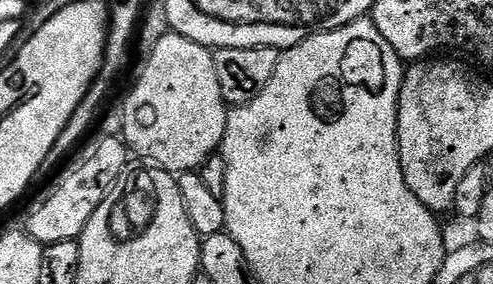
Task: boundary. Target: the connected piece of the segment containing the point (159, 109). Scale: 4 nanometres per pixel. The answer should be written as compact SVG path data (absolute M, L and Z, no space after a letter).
M172 30L157 40L157 45L149 52L149 61L137 80L137 85L125 100L125 132L123 139L129 145L134 157L142 156L142 161L165 169L166 172L180 174L195 172L207 162L209 156L220 149L223 134L227 130L230 109L219 90L219 77L215 75L213 52L201 44L191 42Z

